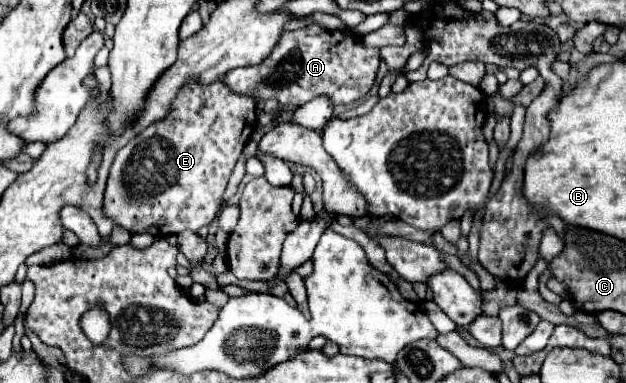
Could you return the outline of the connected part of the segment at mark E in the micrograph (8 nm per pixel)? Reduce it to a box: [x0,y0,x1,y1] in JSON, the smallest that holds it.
[103,79,257,239]

